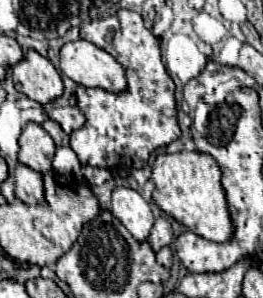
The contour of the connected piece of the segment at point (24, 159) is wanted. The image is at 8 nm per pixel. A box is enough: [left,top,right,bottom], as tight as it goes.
[19,124,55,174]

